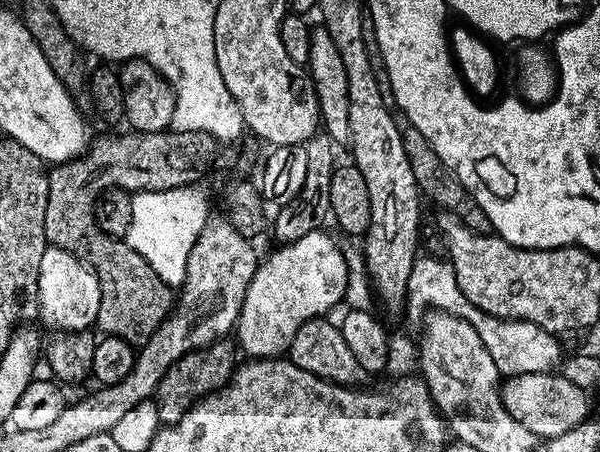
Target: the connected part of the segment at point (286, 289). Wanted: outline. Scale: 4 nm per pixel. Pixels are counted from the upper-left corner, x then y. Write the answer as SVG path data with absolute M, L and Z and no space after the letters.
M317 229L304 239L296 239L291 245L282 245L259 264L258 272L252 275L252 283L244 295L242 310L238 316L236 345L242 349L250 359L278 359L289 350L296 331L305 321L311 321L313 317L329 314L329 309L334 309L343 304L346 288L348 287L348 264L347 254L338 250L338 245L326 234L326 231Z

